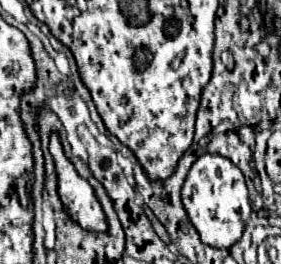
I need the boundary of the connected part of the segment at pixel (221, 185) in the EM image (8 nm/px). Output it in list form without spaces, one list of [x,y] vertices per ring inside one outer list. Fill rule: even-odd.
[[[202,154],[198,158],[182,186],[184,208],[200,234],[200,240],[214,248],[230,248],[240,240],[246,220],[250,218],[250,198],[244,184],[244,174],[230,158],[220,154]]]

